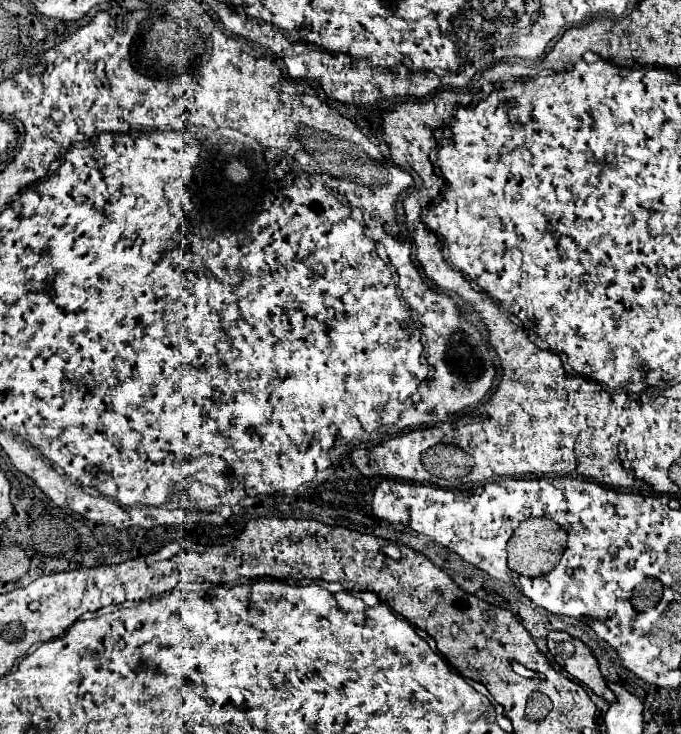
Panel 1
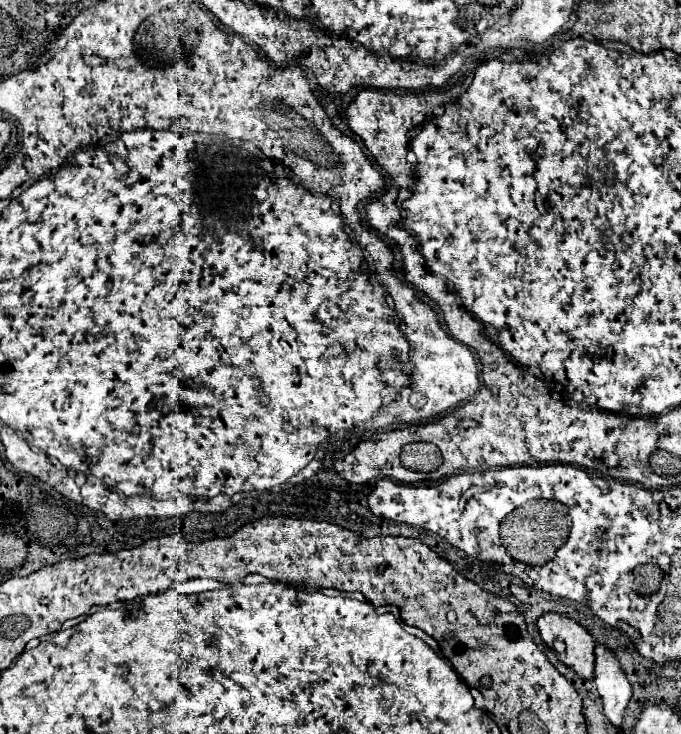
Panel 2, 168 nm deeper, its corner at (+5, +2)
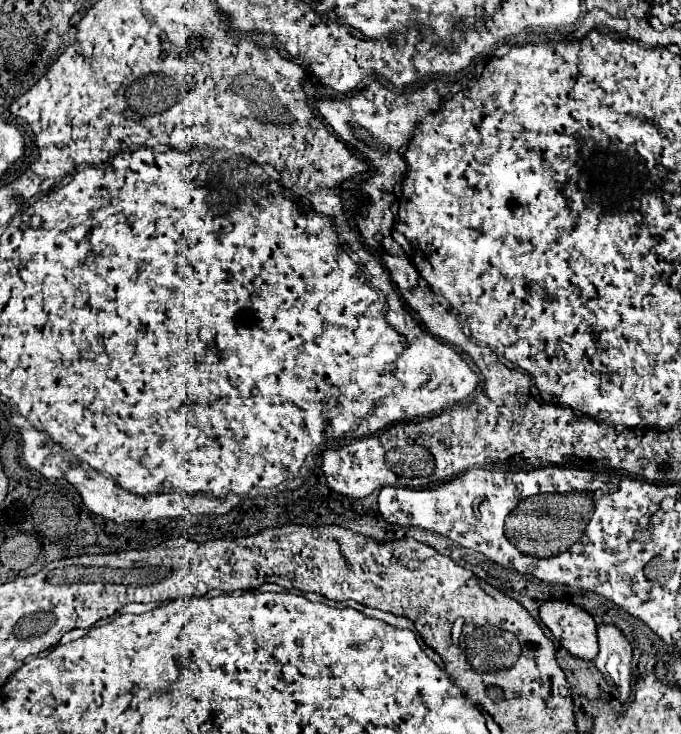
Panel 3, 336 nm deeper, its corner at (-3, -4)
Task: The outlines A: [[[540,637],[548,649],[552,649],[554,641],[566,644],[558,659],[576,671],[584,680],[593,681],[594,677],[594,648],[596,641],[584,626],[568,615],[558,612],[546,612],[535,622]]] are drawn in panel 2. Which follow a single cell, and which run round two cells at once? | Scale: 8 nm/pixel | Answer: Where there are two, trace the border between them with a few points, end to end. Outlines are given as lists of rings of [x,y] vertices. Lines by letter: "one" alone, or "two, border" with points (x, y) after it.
A: one

